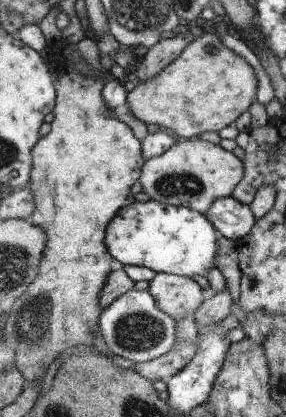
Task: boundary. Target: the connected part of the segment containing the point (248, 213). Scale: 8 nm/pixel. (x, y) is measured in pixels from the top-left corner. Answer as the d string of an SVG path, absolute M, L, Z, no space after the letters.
M232 197L218 200L206 215L218 229L220 238L240 243L250 234L258 219L251 205L243 204Z

